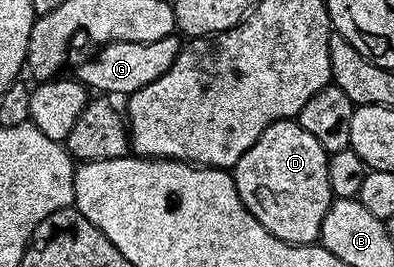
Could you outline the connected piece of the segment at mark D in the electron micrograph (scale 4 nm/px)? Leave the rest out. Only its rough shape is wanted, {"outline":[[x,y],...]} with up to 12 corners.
{"outline":[[281,119],[232,169],[240,201],[285,243],[321,236],[330,155]]}

